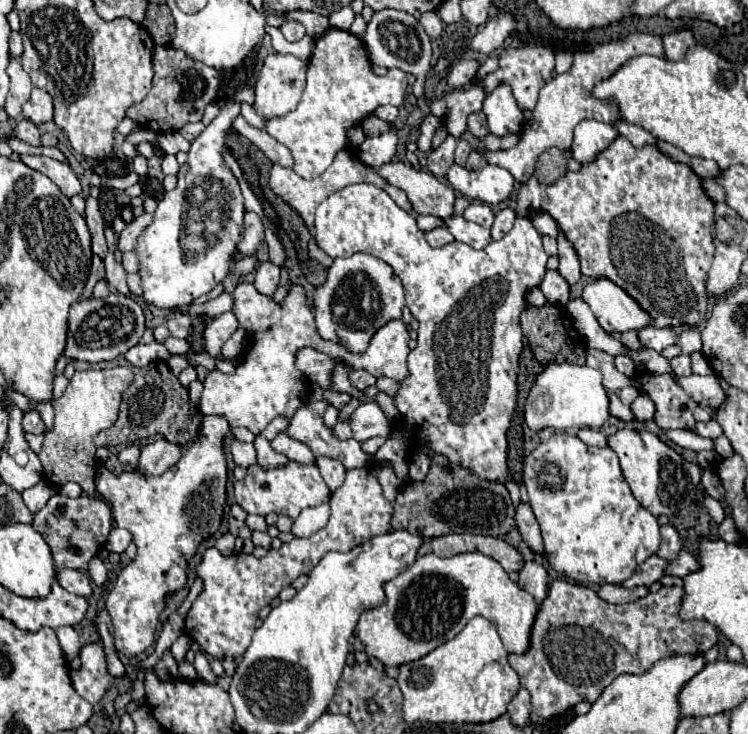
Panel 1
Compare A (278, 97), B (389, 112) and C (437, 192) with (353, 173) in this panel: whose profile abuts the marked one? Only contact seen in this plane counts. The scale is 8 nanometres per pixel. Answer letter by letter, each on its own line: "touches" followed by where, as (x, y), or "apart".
A: apart
B: apart
C: touches (395, 186)

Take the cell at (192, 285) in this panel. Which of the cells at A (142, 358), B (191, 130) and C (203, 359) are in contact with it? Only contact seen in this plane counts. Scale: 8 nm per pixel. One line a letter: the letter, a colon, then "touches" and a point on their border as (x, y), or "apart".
A: apart
B: touches (199, 134)
C: apart

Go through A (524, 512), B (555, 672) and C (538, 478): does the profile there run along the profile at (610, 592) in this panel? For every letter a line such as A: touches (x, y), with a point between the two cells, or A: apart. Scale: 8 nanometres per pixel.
A: apart
B: touches (619, 603)
C: touches (607, 583)

